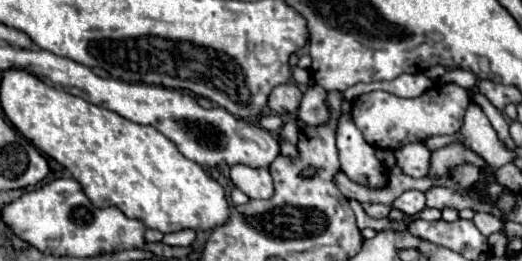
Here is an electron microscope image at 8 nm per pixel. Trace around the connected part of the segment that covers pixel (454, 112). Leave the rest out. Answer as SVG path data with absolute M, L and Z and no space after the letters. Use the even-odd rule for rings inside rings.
M439 83L431 89L427 89L423 95L415 97L415 99L401 99L401 97L391 95L387 91L365 93L365 95L361 95L353 101L351 117L353 117L357 129L363 133L363 137L369 145L377 145L379 149L395 151L395 149L401 149L407 143L425 141L427 137L433 137L433 135L453 135L463 125L463 115L467 111L467 105L469 105L469 95L467 95L465 89L461 89L455 83Z

